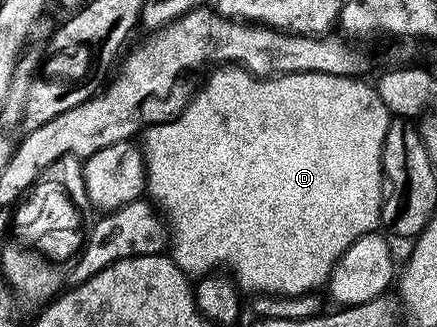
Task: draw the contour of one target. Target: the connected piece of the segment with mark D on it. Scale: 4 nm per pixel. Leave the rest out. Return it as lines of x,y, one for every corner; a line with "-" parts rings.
218,65
209,72
210,76
202,83
202,88
194,95
194,100
187,102
183,106
180,114
164,123
155,123
145,128
146,136
140,140
140,150
145,158
145,190
150,193
148,196
149,202
156,208
157,214
164,220
165,230
168,232
168,255
173,259
174,264
180,268
187,276
201,277
207,273
213,272
215,269
224,269
220,267
227,267
229,274
232,276
233,282
237,284
243,291
250,291
249,293
264,293
270,295
305,295
313,292
321,282
322,284
327,280
330,270
334,262
342,255
344,248
347,248
350,243
355,243
357,239
369,236
369,231
374,226
379,226
379,219
381,217
382,205
384,200
384,174
382,169
382,146
385,141
385,134
388,133
389,123
392,120
389,109
384,105
384,101
380,101
377,90
373,86
370,87
366,83
361,83
358,77
351,77
348,75
325,75
324,73
312,73
305,71
304,73
292,73
291,75
275,75
273,77
263,77
254,75
250,71
246,71
243,67
236,67
233,65

